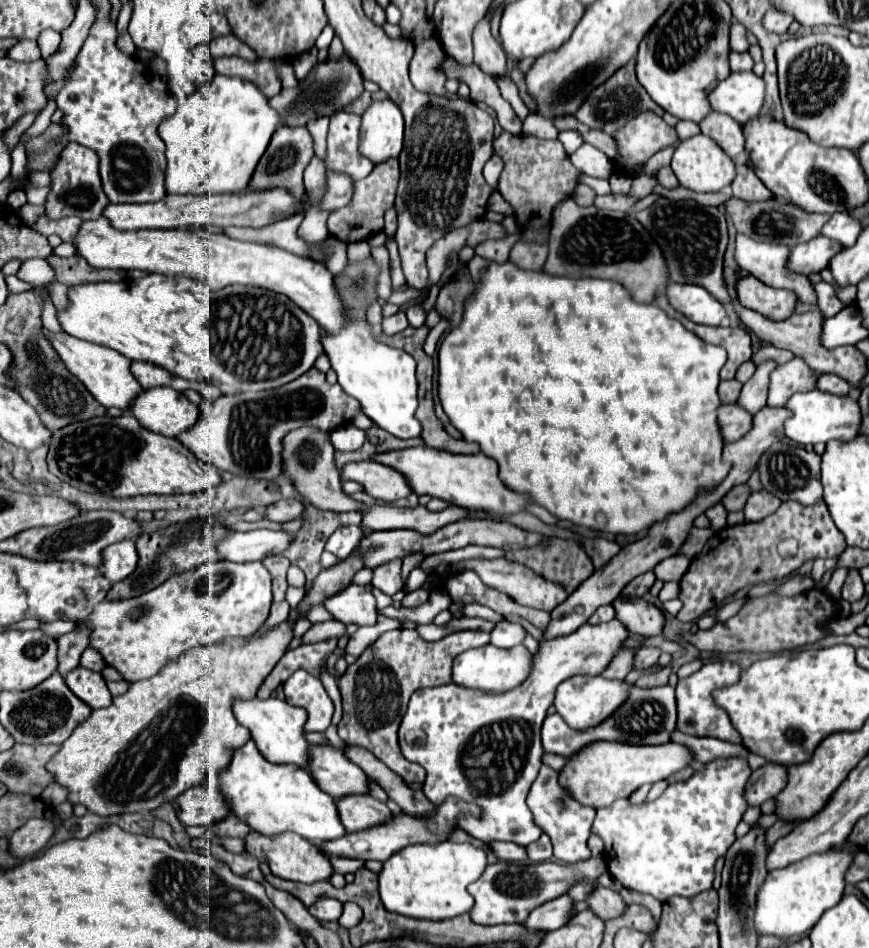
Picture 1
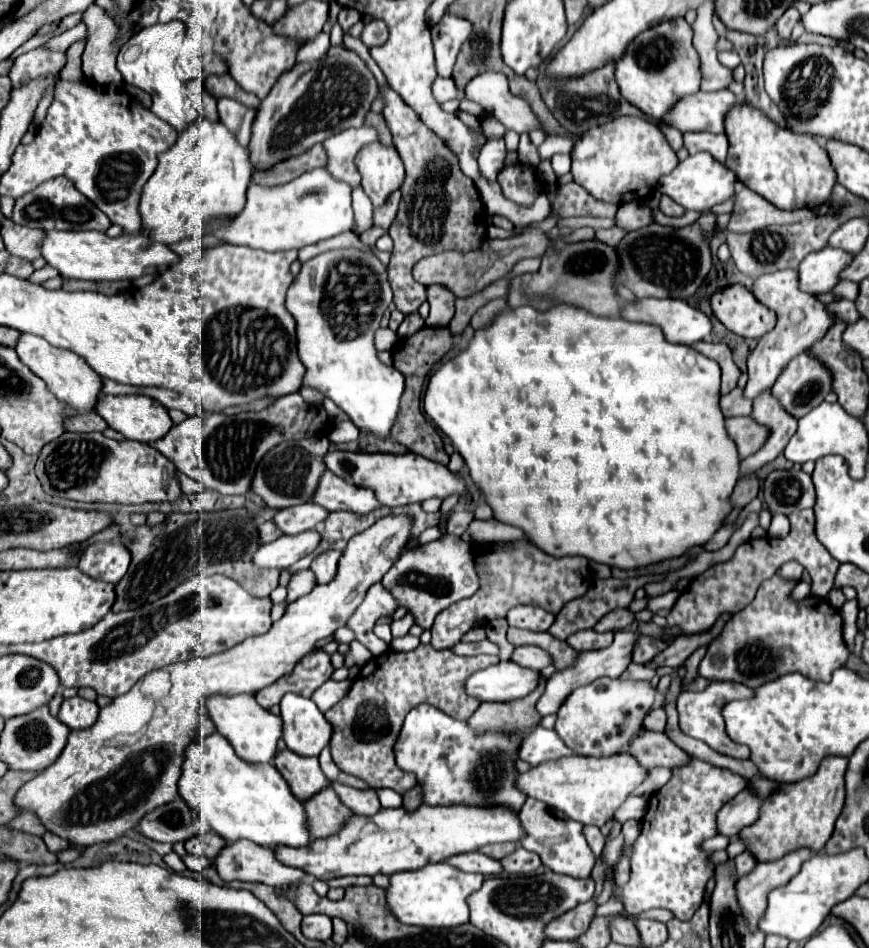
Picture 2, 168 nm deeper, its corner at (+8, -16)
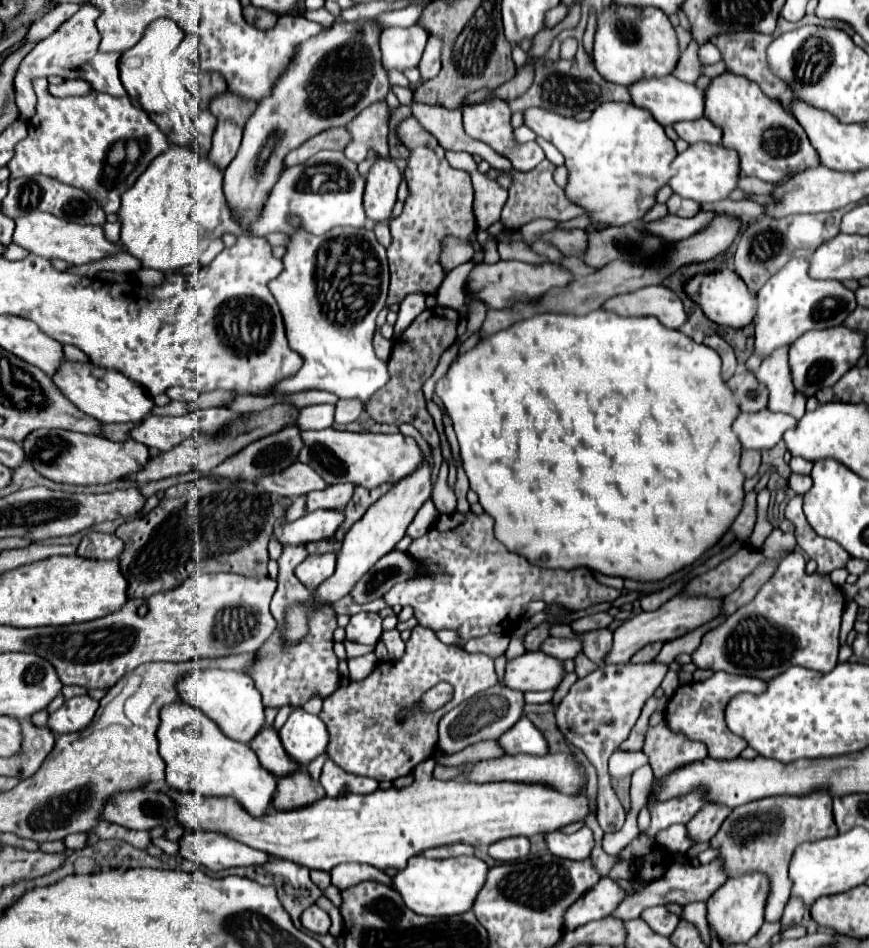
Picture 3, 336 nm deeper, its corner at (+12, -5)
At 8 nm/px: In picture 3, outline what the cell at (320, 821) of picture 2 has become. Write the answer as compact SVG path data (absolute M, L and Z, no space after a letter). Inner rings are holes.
M300 769L292 775L278 779L276 799L272 801L272 807L276 807L276 811L302 809L320 801L324 795L326 791L320 781L314 781L306 769Z

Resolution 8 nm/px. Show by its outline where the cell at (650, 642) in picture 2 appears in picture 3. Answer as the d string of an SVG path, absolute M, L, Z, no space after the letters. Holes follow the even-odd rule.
M662 643L646 645L644 649L640 649L640 651L630 659L630 663L648 663L648 661L652 661L652 659L660 653L660 649L662 649Z

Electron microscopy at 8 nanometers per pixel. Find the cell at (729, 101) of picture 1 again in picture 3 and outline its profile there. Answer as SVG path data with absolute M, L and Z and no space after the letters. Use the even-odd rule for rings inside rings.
M674 75L668 77L660 77L660 79L644 79L638 81L630 87L630 95L632 95L632 103L650 111L652 117L662 125L674 125L678 121L696 121L700 117L704 117L704 97L706 97L706 89L696 87L696 83L684 83L678 81Z

